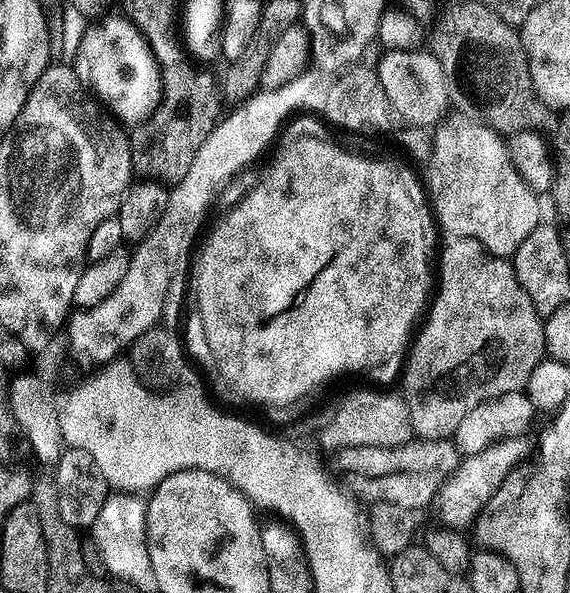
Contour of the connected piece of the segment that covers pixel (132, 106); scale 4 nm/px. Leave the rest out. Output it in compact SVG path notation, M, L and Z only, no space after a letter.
M104 17L88 25L76 52L73 69L84 88L124 127L134 128L140 126L157 108L162 94L162 82L146 39L132 26L129 18L118 17Z

